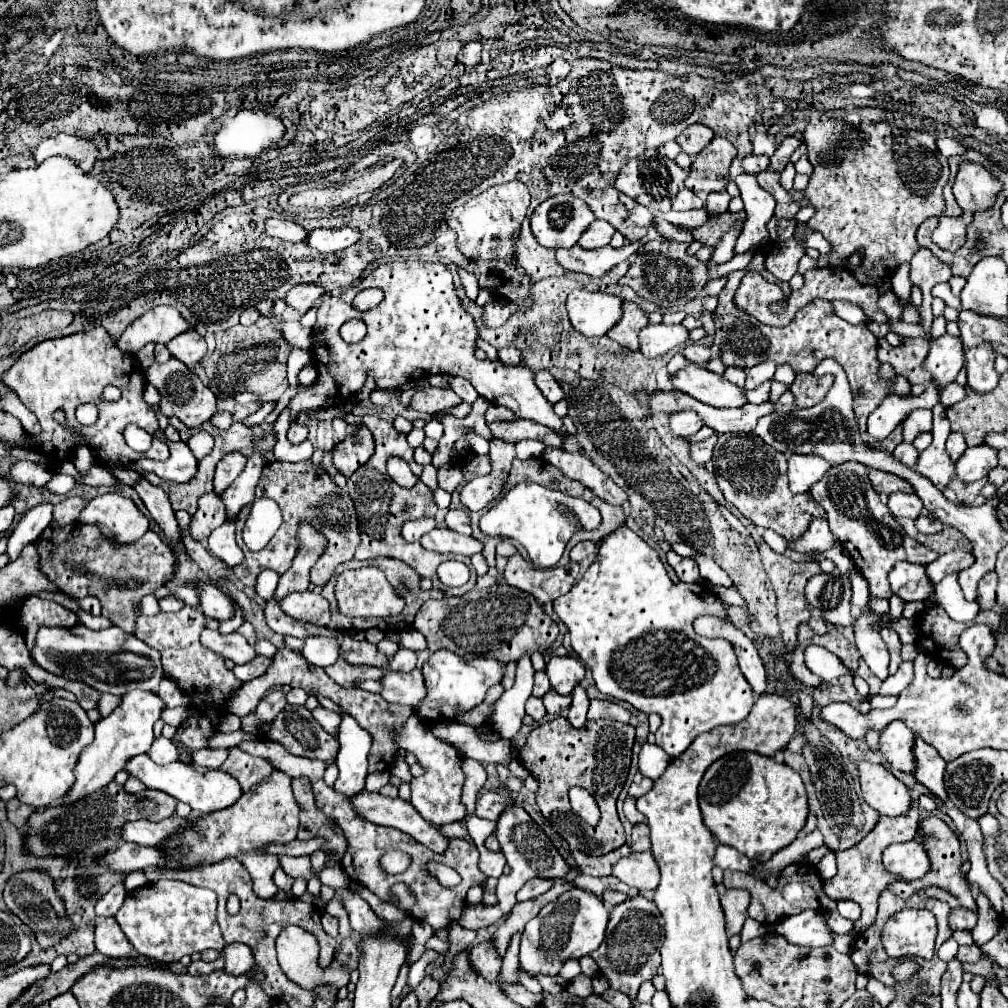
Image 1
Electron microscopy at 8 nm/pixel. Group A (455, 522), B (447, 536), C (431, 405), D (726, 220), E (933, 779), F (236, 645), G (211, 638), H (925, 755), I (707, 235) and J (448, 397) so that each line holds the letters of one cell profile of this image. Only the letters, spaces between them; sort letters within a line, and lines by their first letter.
A
B
C J
D I
E H
F G

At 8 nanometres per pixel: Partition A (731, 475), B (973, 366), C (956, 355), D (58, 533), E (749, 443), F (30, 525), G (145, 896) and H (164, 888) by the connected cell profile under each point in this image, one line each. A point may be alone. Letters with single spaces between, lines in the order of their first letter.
A E
B
C
D
F
G H

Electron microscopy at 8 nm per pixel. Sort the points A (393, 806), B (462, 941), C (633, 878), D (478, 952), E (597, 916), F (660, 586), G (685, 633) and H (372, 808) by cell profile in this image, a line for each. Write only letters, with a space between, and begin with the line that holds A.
A H
B
C
D
E
F G

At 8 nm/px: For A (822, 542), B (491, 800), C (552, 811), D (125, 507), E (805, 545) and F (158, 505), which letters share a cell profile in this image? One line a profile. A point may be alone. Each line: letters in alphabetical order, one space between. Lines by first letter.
A E
B
C
D
F

